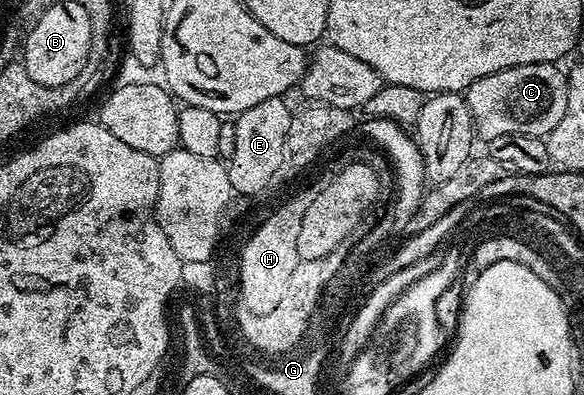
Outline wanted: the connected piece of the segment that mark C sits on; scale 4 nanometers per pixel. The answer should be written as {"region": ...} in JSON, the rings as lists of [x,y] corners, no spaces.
{"region":[[[552,62],[539,64],[523,64],[515,68],[503,68],[499,72],[491,72],[491,76],[483,76],[475,80],[463,92],[469,114],[473,117],[473,128],[482,139],[488,140],[499,136],[522,134],[545,138],[563,120],[563,112],[567,112],[566,71]]]}

